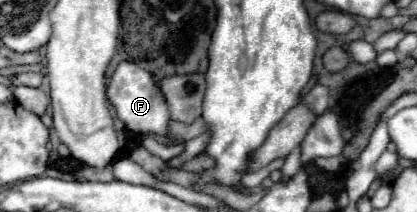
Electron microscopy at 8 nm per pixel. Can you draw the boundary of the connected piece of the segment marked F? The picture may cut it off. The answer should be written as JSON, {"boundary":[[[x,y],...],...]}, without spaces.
{"boundary":[[[120,62],[120,66],[116,68],[116,72],[108,84],[108,100],[116,106],[118,116],[126,124],[128,130],[132,130],[136,134],[168,136],[168,128],[172,122],[168,102],[166,102],[162,90],[156,86],[154,76],[148,70],[140,68],[134,62]]]}

